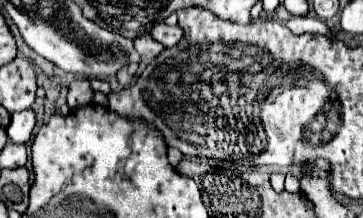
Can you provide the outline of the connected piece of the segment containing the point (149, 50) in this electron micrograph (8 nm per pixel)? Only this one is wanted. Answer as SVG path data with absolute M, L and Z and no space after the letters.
M149 35L137 37L133 43L135 43L135 49L139 51L141 59L145 59L145 61L155 59L155 57L157 57L157 55L163 51L163 45L161 45L161 43L157 43L155 39L151 39Z

